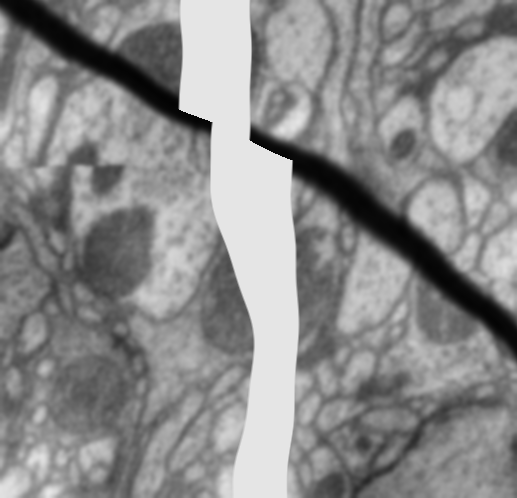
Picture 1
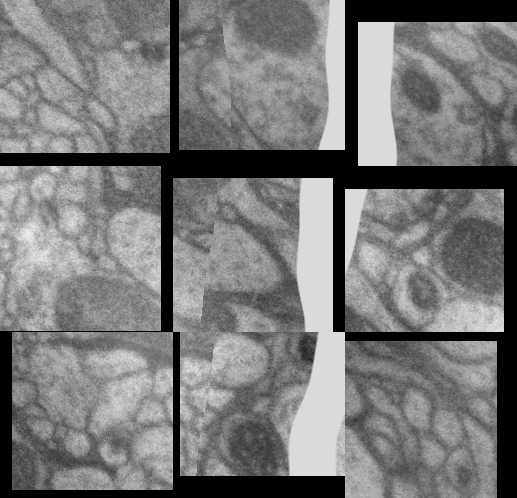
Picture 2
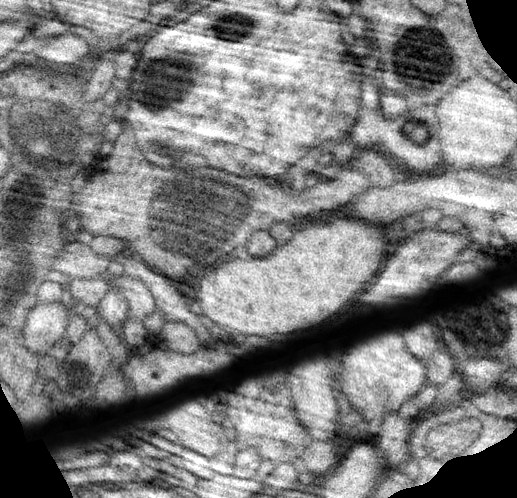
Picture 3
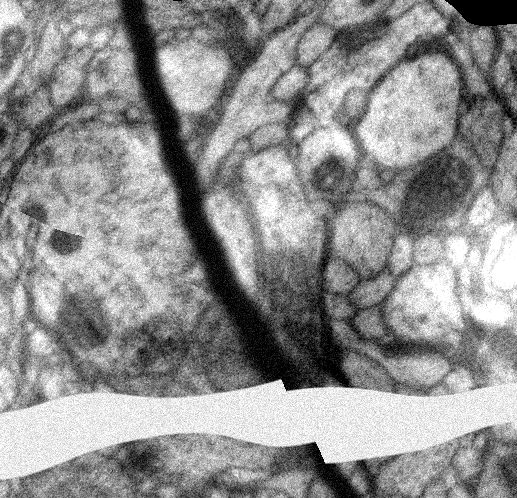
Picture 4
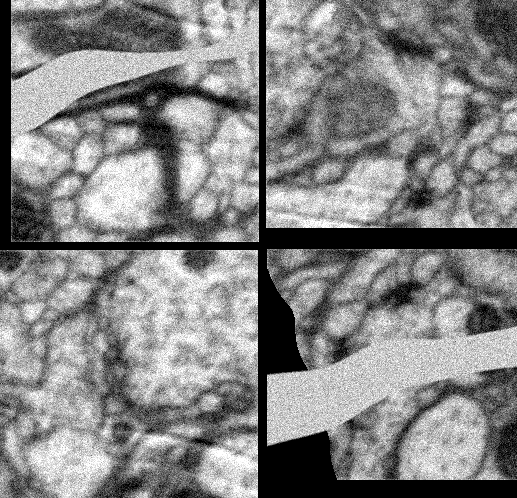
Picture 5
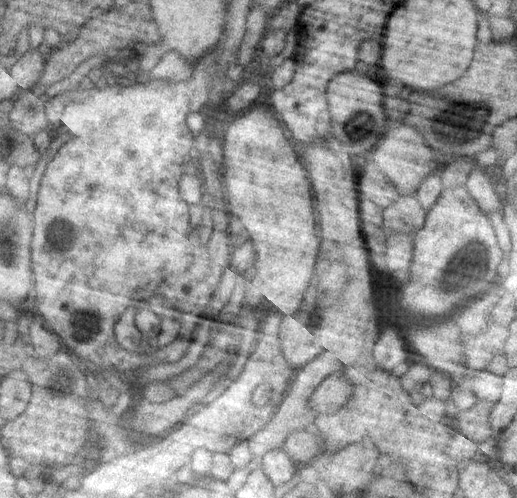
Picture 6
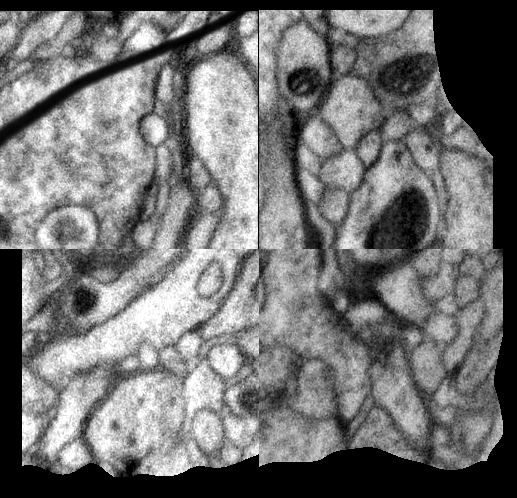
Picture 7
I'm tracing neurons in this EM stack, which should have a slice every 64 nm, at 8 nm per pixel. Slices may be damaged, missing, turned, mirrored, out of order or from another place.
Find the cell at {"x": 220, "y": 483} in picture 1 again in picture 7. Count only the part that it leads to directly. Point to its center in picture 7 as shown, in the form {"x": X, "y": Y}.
{"x": 208, "y": 432}

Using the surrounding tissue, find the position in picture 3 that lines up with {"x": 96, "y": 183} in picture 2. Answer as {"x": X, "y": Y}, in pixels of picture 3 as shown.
{"x": 161, "y": 287}

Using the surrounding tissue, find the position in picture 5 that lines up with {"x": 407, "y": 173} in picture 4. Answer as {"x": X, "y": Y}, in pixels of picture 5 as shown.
{"x": 495, "y": 424}

